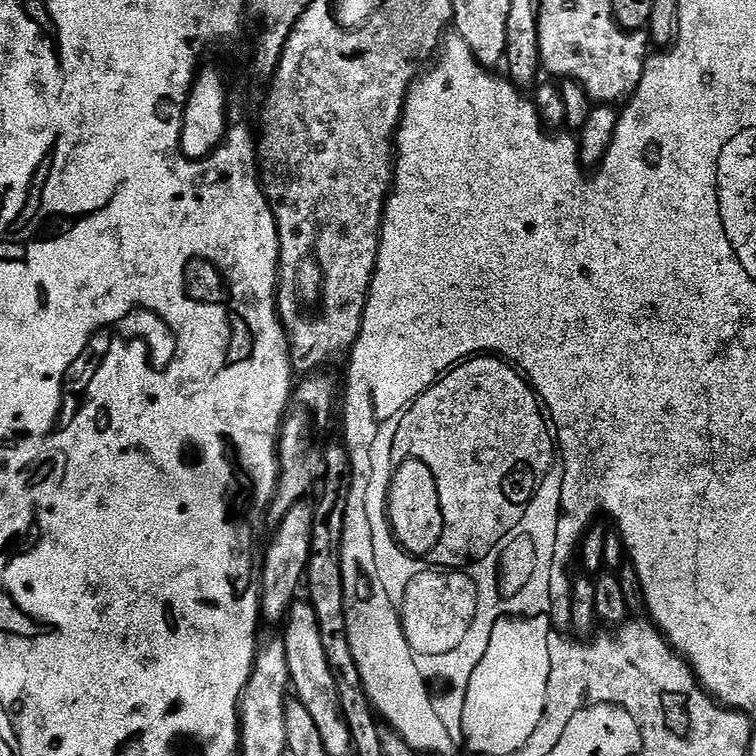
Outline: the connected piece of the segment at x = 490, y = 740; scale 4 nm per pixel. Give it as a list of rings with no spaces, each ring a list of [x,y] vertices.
[[[530,623],[519,629],[514,624],[494,626],[490,646],[486,646],[486,654],[472,674],[472,690],[468,694],[467,715],[464,716],[468,736],[475,739],[474,746],[478,751],[508,754],[516,750],[534,730],[542,712],[536,708],[542,708],[544,694],[550,694],[550,653],[555,635],[553,629],[533,628]]]

